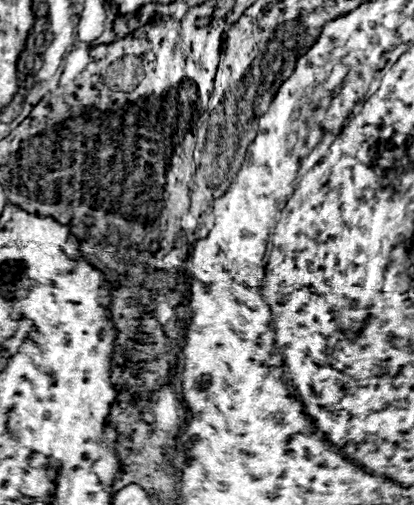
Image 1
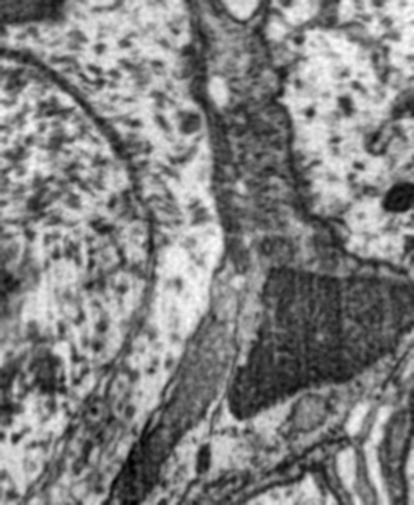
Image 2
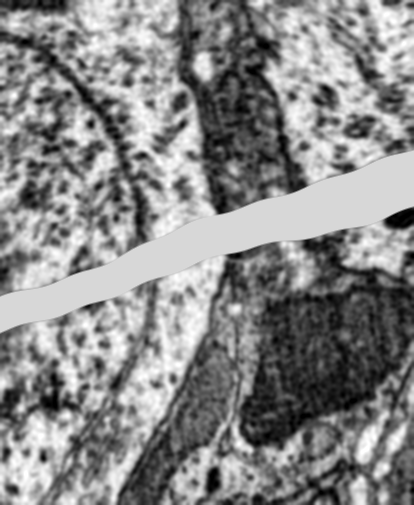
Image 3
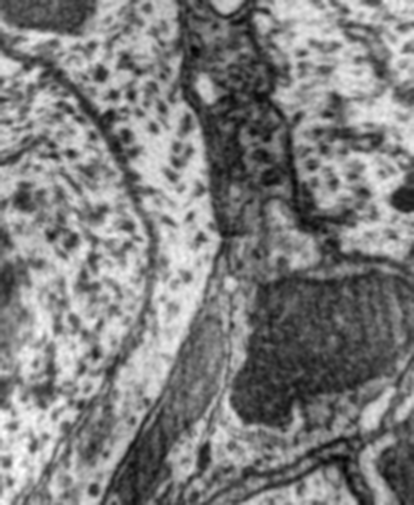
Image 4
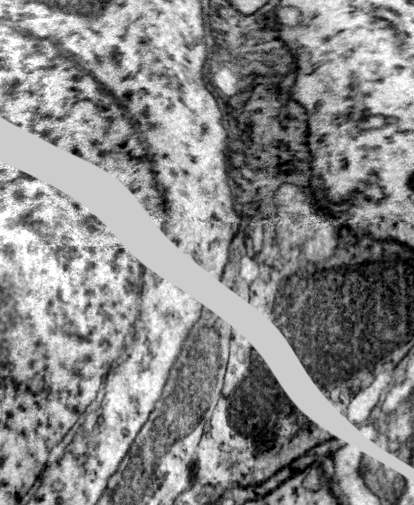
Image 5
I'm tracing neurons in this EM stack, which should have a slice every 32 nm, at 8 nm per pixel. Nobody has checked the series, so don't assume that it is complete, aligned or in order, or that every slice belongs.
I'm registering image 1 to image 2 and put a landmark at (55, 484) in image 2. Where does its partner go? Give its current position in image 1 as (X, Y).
(383, 50)

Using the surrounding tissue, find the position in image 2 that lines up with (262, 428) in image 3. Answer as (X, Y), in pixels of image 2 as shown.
(253, 400)

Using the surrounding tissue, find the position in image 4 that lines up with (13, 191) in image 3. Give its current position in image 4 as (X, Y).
(7, 191)

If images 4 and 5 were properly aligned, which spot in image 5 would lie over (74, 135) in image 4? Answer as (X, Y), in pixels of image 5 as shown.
(94, 121)

